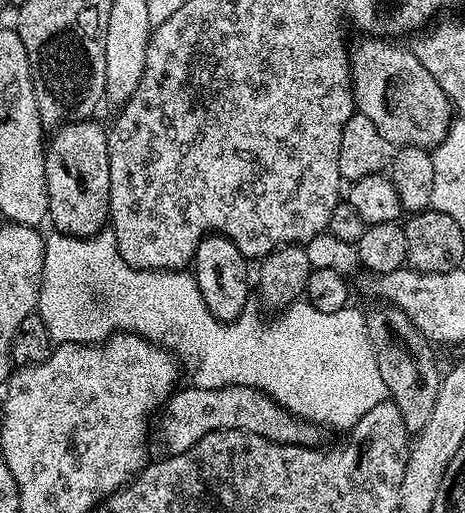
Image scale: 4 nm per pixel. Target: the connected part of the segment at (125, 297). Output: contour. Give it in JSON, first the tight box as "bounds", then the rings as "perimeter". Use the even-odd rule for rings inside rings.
{"bounds":[36,230,387,430],"perimeter":[[[102,230],[100,232],[96,232],[94,236],[63,236],[60,234],[53,234],[53,237],[48,237],[48,239],[45,240],[45,257],[43,258],[43,274],[41,275],[41,293],[39,294],[39,298],[37,299],[36,311],[39,313],[39,320],[40,323],[43,325],[44,331],[46,328],[46,330],[49,331],[50,338],[53,339],[53,342],[56,342],[57,344],[96,344],[98,342],[104,342],[108,340],[110,336],[120,333],[122,330],[132,330],[134,333],[136,333],[136,335],[143,336],[146,340],[150,342],[165,342],[161,340],[170,340],[170,342],[173,343],[175,347],[182,348],[182,350],[185,351],[186,354],[194,360],[192,383],[198,388],[224,388],[226,384],[234,383],[235,376],[233,376],[233,344],[245,344],[245,357],[243,357],[242,360],[238,362],[237,372],[239,375],[241,375],[238,377],[240,377],[240,379],[243,381],[244,384],[248,386],[248,388],[261,389],[262,392],[272,396],[273,399],[276,400],[277,403],[280,404],[283,408],[288,408],[290,410],[300,410],[303,413],[304,419],[314,421],[318,424],[326,425],[330,429],[345,428],[345,430],[349,430],[352,429],[353,425],[357,423],[357,420],[359,418],[363,418],[363,414],[367,414],[367,410],[371,410],[376,404],[379,404],[382,400],[386,399],[387,396],[387,389],[385,387],[385,383],[381,381],[381,375],[379,374],[379,366],[377,365],[377,359],[375,358],[375,354],[373,353],[373,343],[369,341],[369,332],[367,331],[367,329],[365,329],[365,317],[360,311],[357,313],[355,308],[356,307],[350,306],[344,308],[343,310],[339,310],[338,312],[332,312],[331,314],[323,314],[323,310],[315,310],[315,306],[311,306],[307,302],[294,302],[288,305],[288,307],[286,307],[284,311],[282,311],[280,314],[274,315],[277,317],[275,317],[274,320],[270,322],[270,324],[264,324],[264,322],[261,321],[260,318],[252,312],[252,310],[246,310],[242,312],[236,320],[230,320],[228,322],[223,320],[216,320],[216,318],[214,318],[214,316],[211,314],[211,310],[209,310],[203,302],[203,298],[201,297],[201,291],[199,290],[199,286],[197,285],[196,276],[190,274],[188,271],[185,270],[153,272],[150,270],[150,268],[131,268],[128,264],[125,263],[125,259],[122,258],[122,256],[119,254],[119,250],[117,249],[117,239],[115,238],[115,234],[113,233],[113,231]]]}

